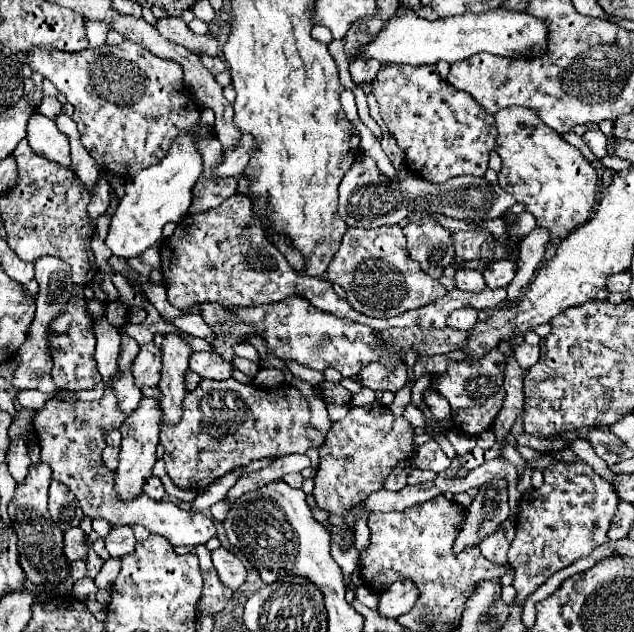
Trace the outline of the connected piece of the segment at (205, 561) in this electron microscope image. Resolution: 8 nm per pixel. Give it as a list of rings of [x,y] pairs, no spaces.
[[[199,544],[195,546],[197,548],[197,556],[199,556],[199,565],[201,572],[203,572],[203,580],[205,580],[205,586],[203,586],[203,596],[197,604],[197,612],[203,616],[203,614],[217,614],[225,608],[227,600],[231,598],[231,590],[225,588],[221,584],[221,580],[217,578],[217,572],[213,568],[213,562],[211,562],[211,556],[209,556],[209,550],[205,544]]]

